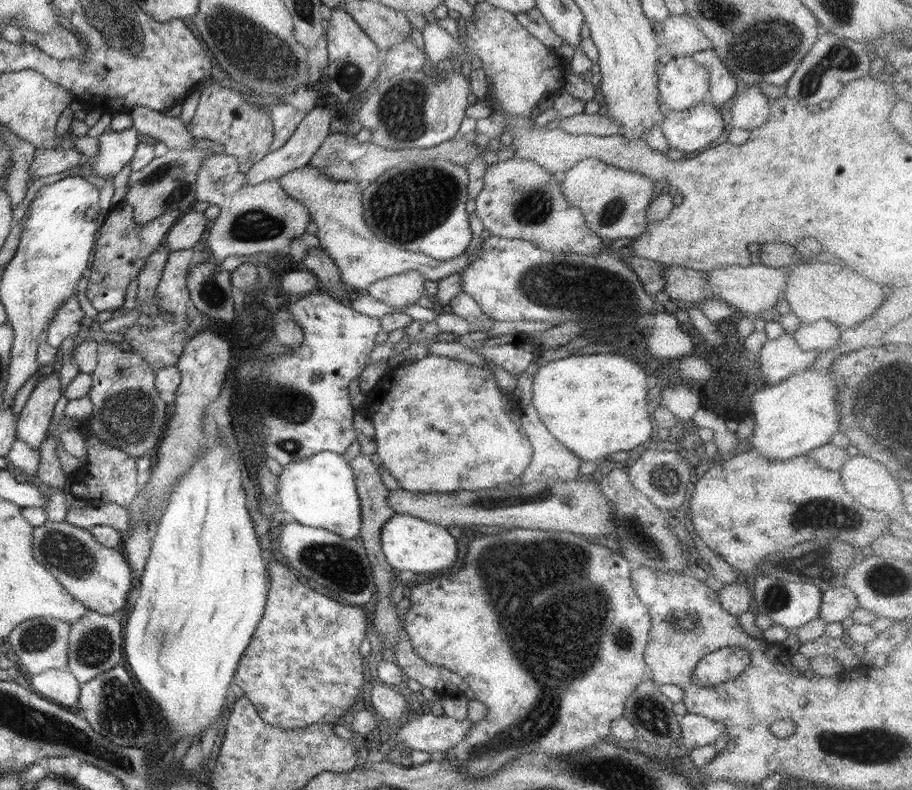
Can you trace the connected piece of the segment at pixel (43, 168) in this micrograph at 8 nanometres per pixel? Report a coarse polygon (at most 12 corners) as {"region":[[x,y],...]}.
{"region":[[37,148],[27,173],[33,178],[78,166],[81,154]]}

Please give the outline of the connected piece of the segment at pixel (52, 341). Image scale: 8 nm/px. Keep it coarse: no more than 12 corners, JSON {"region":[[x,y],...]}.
{"region":[[75,292],[57,308],[45,344],[57,348],[77,334],[84,314]]}

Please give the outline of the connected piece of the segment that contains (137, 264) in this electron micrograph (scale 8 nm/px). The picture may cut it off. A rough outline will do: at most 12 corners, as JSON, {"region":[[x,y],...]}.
{"region":[[124,200],[98,224],[85,286],[119,314],[129,282],[180,216],[135,225]]}

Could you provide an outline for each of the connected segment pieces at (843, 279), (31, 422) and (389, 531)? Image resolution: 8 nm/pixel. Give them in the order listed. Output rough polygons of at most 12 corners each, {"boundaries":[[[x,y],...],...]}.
{"boundaries":[[[792,264],[784,295],[800,324],[841,332],[881,305],[845,266]],[[42,375],[18,413],[15,437],[36,452],[61,394]],[[394,513],[379,544],[391,569],[414,574],[454,563],[445,528]]]}

